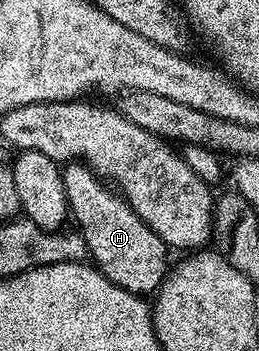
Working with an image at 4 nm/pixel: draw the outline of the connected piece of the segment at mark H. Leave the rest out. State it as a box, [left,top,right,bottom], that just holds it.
[62,161,170,297]

